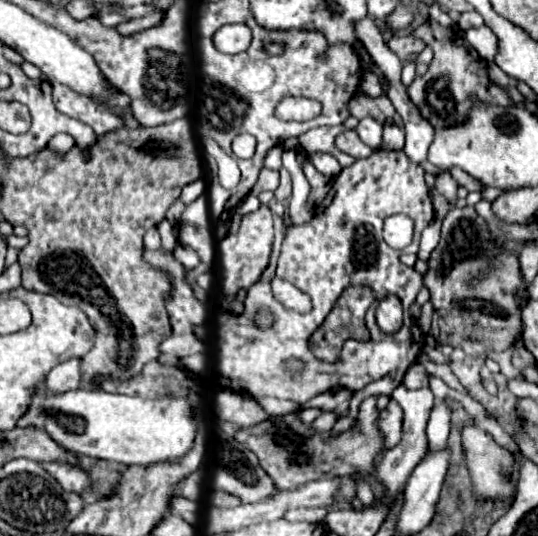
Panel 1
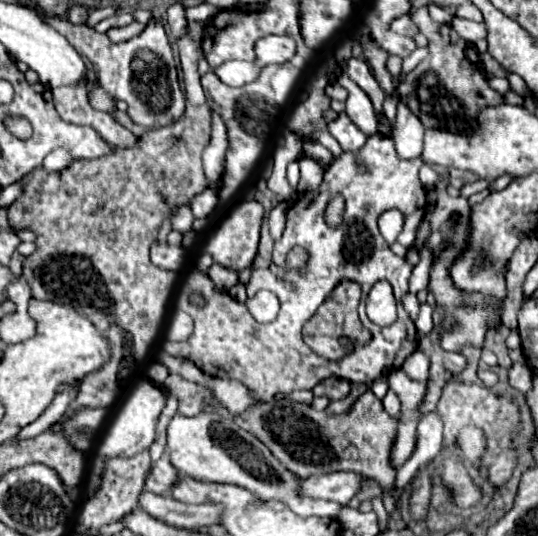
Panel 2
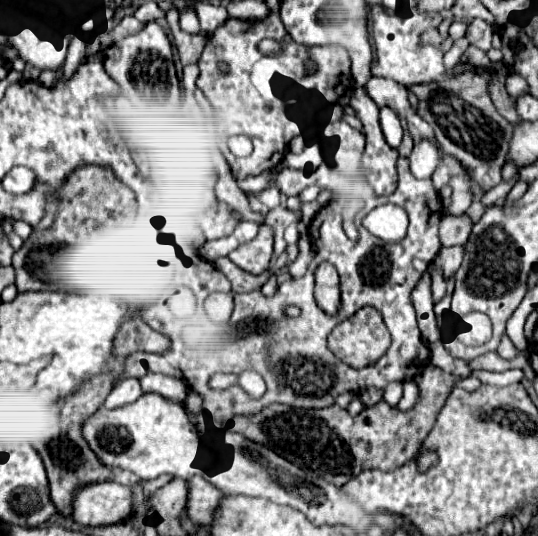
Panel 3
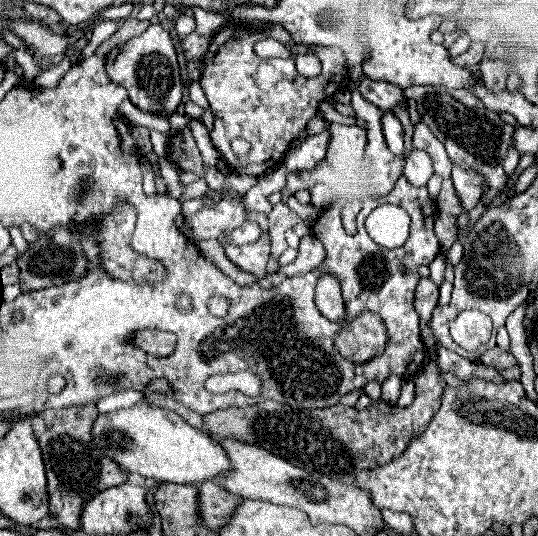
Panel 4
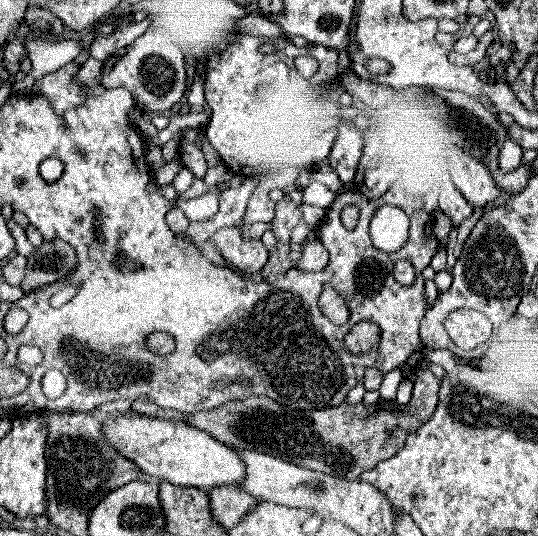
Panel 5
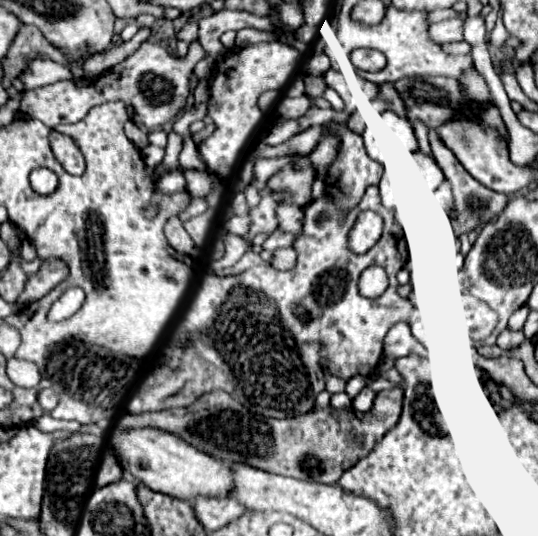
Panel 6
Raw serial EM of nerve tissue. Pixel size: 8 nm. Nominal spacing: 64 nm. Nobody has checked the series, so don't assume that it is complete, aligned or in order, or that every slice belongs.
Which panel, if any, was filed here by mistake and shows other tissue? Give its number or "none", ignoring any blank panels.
none

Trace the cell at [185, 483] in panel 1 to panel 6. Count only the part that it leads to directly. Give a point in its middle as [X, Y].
[212, 513]

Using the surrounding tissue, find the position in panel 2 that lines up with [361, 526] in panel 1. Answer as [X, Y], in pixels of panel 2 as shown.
[367, 521]

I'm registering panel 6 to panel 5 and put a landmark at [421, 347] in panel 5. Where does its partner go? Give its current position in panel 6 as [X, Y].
[385, 354]

